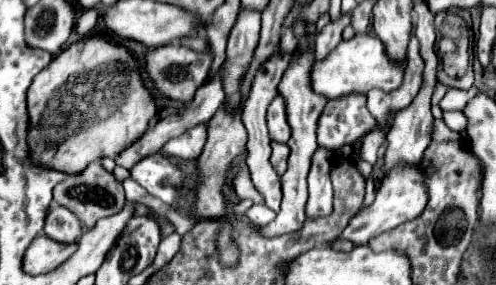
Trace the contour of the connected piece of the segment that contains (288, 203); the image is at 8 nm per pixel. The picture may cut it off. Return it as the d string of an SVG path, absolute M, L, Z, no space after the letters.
M310 49L308 53L302 53L302 55L294 55L290 67L286 69L280 85L278 85L278 91L280 95L284 97L286 101L286 109L288 109L288 123L292 127L292 137L288 141L288 147L290 147L290 157L288 157L288 169L286 173L280 177L282 181L282 191L284 191L284 199L282 199L282 209L280 213L268 223L268 225L262 225L262 227L254 227L260 235L264 237L278 237L278 235L286 235L286 233L294 233L302 227L302 223L306 221L306 215L304 215L304 205L306 205L306 199L308 199L308 189L306 189L306 177L308 177L308 171L310 171L310 161L312 161L312 155L318 147L316 143L316 127L318 127L318 117L324 109L324 105L328 103L328 99L324 99L322 95L316 95L310 87L310 69L312 69L312 63L314 63L314 51Z

